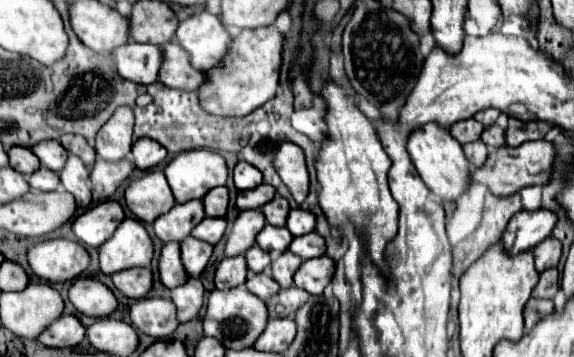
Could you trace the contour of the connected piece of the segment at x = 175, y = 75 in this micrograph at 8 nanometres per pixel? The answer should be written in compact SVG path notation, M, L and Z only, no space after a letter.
M163 43L159 45L163 53L163 63L159 69L159 81L171 89L195 91L199 83L203 83L203 73L193 69L187 53L177 43Z

